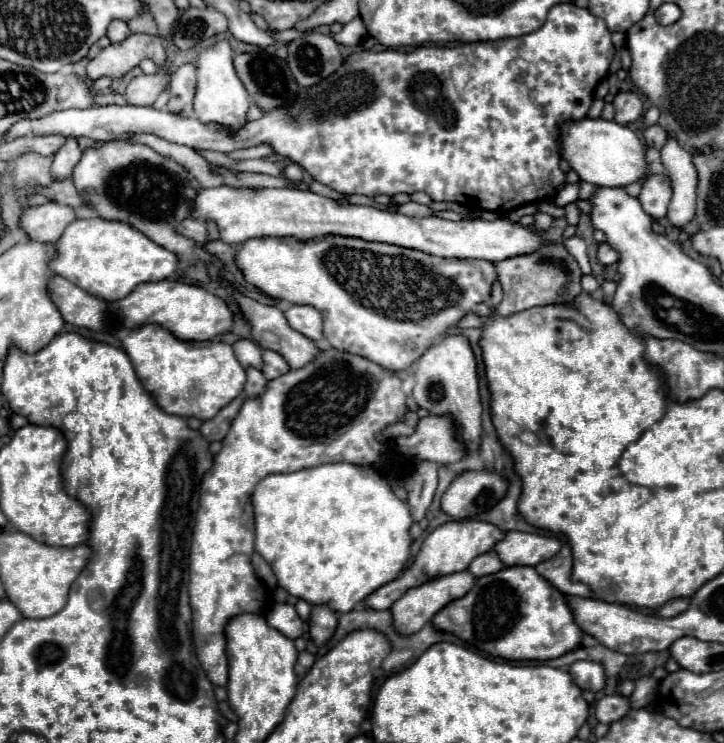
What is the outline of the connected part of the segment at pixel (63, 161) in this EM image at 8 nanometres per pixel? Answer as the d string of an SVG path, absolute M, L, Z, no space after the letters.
M70 137L60 151L54 155L54 163L52 163L52 175L54 179L68 179L72 169L76 167L76 163L82 157L82 149L78 145L78 141L74 137Z

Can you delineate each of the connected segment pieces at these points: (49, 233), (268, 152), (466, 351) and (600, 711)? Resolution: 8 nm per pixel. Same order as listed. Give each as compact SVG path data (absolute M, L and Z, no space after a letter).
M44 203L38 207L26 207L20 215L20 227L32 241L38 243L56 243L66 229L76 219L72 207L58 203Z
M256 145L250 149L240 149L240 151L232 151L228 153L234 159L264 159L264 157L272 157L276 155L274 149L270 145Z
M448 335L428 347L424 355L416 361L414 373L414 399L422 409L428 409L430 415L452 413L460 423L460 437L466 441L468 451L480 447L482 433L482 401L480 401L480 379L478 379L478 361L474 357L472 345L464 335Z
M606 695L602 697L600 701L596 701L596 707L594 707L594 715L600 723L614 723L618 719L622 719L626 715L626 711L630 709L630 701L622 695Z

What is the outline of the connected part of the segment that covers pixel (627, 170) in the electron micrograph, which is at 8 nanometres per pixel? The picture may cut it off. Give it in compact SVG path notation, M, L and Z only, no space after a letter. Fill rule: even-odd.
M566 119L560 125L560 155L570 163L578 177L598 187L626 187L646 173L646 157L640 139L632 129L606 119Z

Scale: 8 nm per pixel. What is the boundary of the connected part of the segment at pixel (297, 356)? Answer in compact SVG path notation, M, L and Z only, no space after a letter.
M232 289L232 295L234 295L234 299L236 299L236 303L238 303L244 319L246 319L246 321L250 323L250 327L252 327L252 337L254 337L254 341L256 341L262 349L272 349L272 351L280 353L280 355L288 361L288 365L290 365L292 369L304 367L304 363L308 363L308 361L312 359L312 355L316 355L316 353L320 351L314 341L306 339L304 335L300 335L298 331L294 331L294 329L288 325L284 313L282 313L278 307L258 303L258 301L246 297L244 293L236 291L236 289Z

